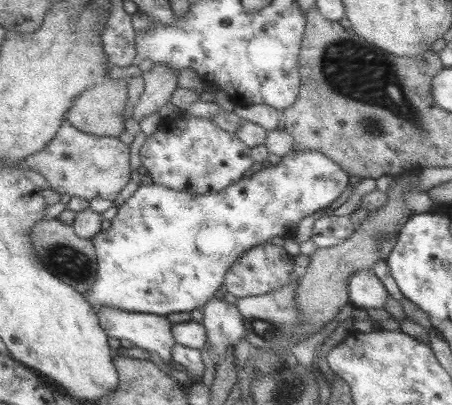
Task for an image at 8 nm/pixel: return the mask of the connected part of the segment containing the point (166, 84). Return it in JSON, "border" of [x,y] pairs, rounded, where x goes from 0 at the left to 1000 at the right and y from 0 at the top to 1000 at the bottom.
{"border":[[[361,156],[338,158],[334,173],[312,180],[316,227],[299,254],[292,291],[308,301],[319,284],[350,274],[389,220],[389,188],[396,178],[378,173]]]}

